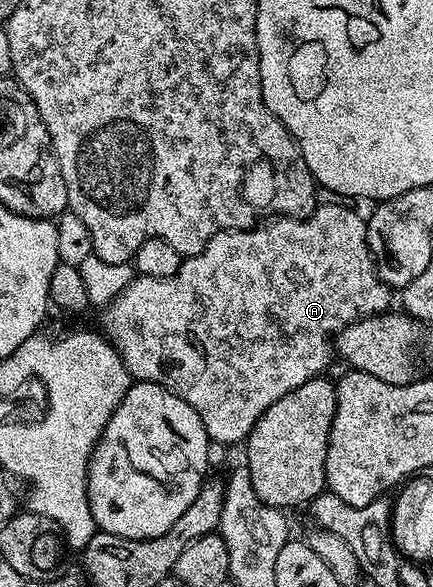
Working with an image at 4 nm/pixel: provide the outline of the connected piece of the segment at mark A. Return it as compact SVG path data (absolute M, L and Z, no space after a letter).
M322 202L313 210L312 215L305 219L270 217L247 231L221 231L218 235L213 235L211 241L207 241L203 253L182 258L179 269L171 277L156 279L137 275L100 312L102 313L100 330L104 338L120 353L130 376L143 383L158 383L160 387L166 387L183 401L187 401L187 405L191 405L191 409L199 413L199 421L203 421L214 444L237 442L240 444L248 439L255 421L259 421L261 414L271 405L275 405L279 397L291 393L291 389L299 389L299 385L318 378L324 372L321 370L328 365L329 358L334 358L334 339L342 329L357 319L388 312L389 302L392 299L394 302L394 292L379 277L377 267L373 264L373 254L367 245L366 220L362 216L360 219L351 208L344 207L349 206L344 202L333 202L337 203Z

